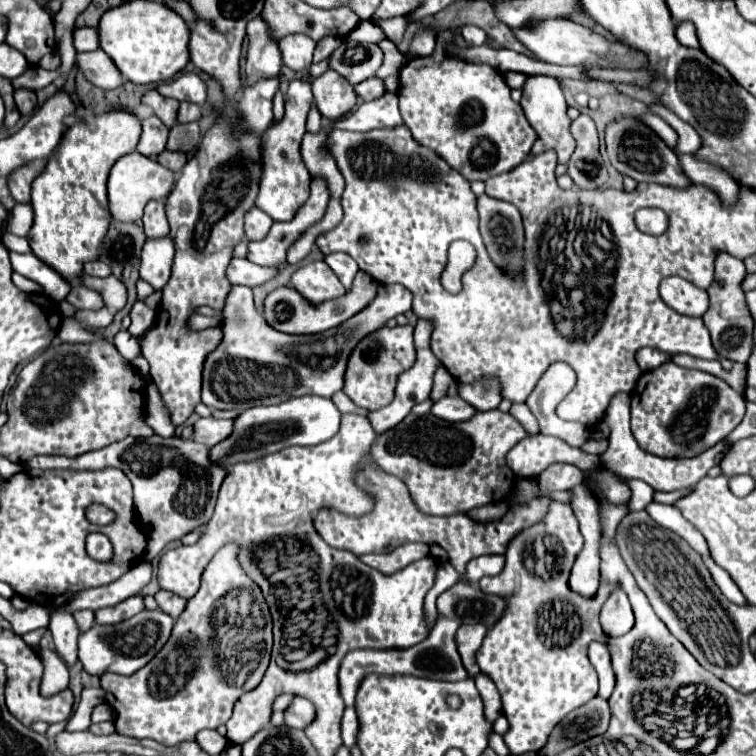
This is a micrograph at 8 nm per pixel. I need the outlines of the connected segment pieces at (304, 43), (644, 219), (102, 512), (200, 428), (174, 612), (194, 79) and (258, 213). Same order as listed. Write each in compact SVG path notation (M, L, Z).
M295 33L295 35L287 35L279 39L279 49L281 49L283 65L287 65L293 71L301 71L311 65L315 41L307 35Z
M641 209L639 213L635 213L635 223L645 233L659 235L659 233L665 233L667 231L669 217L661 209Z
M89 505L87 519L95 525L109 525L115 521L115 513L111 513L111 509L105 509L105 505Z
M199 419L193 425L193 441L199 441L203 445L213 447L215 443L223 441L231 433L231 419Z
M163 589L155 595L155 601L157 601L159 609L165 611L167 615L171 615L173 619L177 619L183 613L183 609L187 607L187 599L179 597L179 595L171 593L171 591L163 591Z
M181 73L179 77L161 83L157 87L157 91L163 97L173 97L177 101L189 101L189 103L197 103L203 107L205 99L207 99L207 85L205 81L197 75L197 73Z
M253 207L245 213L245 235L247 239L263 239L273 225L273 219L263 213L259 207Z

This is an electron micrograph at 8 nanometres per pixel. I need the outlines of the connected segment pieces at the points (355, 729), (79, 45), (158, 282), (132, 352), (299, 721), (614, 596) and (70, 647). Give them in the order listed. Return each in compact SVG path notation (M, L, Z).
M347 707L345 715L341 719L341 739L343 739L343 745L347 745L347 747L357 745L357 733L359 733L359 715L357 715L355 707Z
M81 27L73 31L73 45L77 51L95 51L99 49L99 37L97 29L91 27Z
M169 235L147 239L141 253L139 277L151 283L153 289L163 289L163 285L169 281L171 275L173 255L175 255L175 247Z
M119 331L119 333L115 335L115 339L113 339L113 345L117 347L117 351L119 351L125 359L129 359L129 362L141 353L139 340L133 337L129 331Z
M295 697L285 709L285 725L291 729L305 729L315 717L315 707L303 697Z
M613 589L605 601L601 609L601 627L609 637L625 635L633 627L633 611L621 589Z
M55 613L49 623L49 631L55 639L55 651L65 659L67 665L73 665L77 661L77 639L79 639L79 627L75 625L73 615L69 613Z

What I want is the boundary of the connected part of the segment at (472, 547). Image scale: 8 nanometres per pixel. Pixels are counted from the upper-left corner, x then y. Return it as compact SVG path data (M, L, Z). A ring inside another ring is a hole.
M359 475L357 483L363 489L371 489L375 493L375 509L359 519L345 517L343 513L337 513L333 509L323 509L315 517L315 529L317 533L337 549L347 549L353 555L361 557L365 553L391 553L393 549L405 545L407 541L419 541L419 543L437 543L449 553L451 565L459 571L459 575L465 575L467 563L478 556L487 554L504 554L510 539L515 533L521 533L523 529L529 529L543 521L547 515L547 509L551 505L551 497L535 499L529 505L511 509L501 521L489 523L489 525L477 525L467 515L449 515L449 517L431 517L413 505L413 501L407 497L407 487L403 481L399 481L393 475Z

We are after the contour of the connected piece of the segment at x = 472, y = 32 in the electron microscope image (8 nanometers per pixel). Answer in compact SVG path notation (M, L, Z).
M463 25L463 27L461 27L461 35L463 35L463 39L465 39L471 47L483 45L485 39L487 39L485 31L479 29L479 27L475 27L475 25Z

